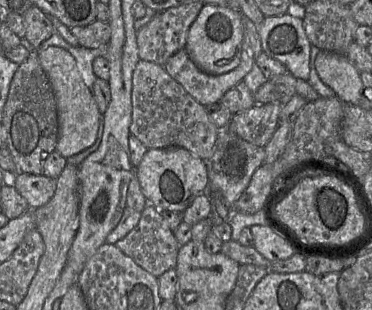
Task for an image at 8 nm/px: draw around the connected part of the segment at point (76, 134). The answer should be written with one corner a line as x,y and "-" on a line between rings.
52,46
39,51
39,61
50,81
57,105
59,138
56,151
63,157
69,158
95,143
100,112
93,93
82,80
72,54
61,47

